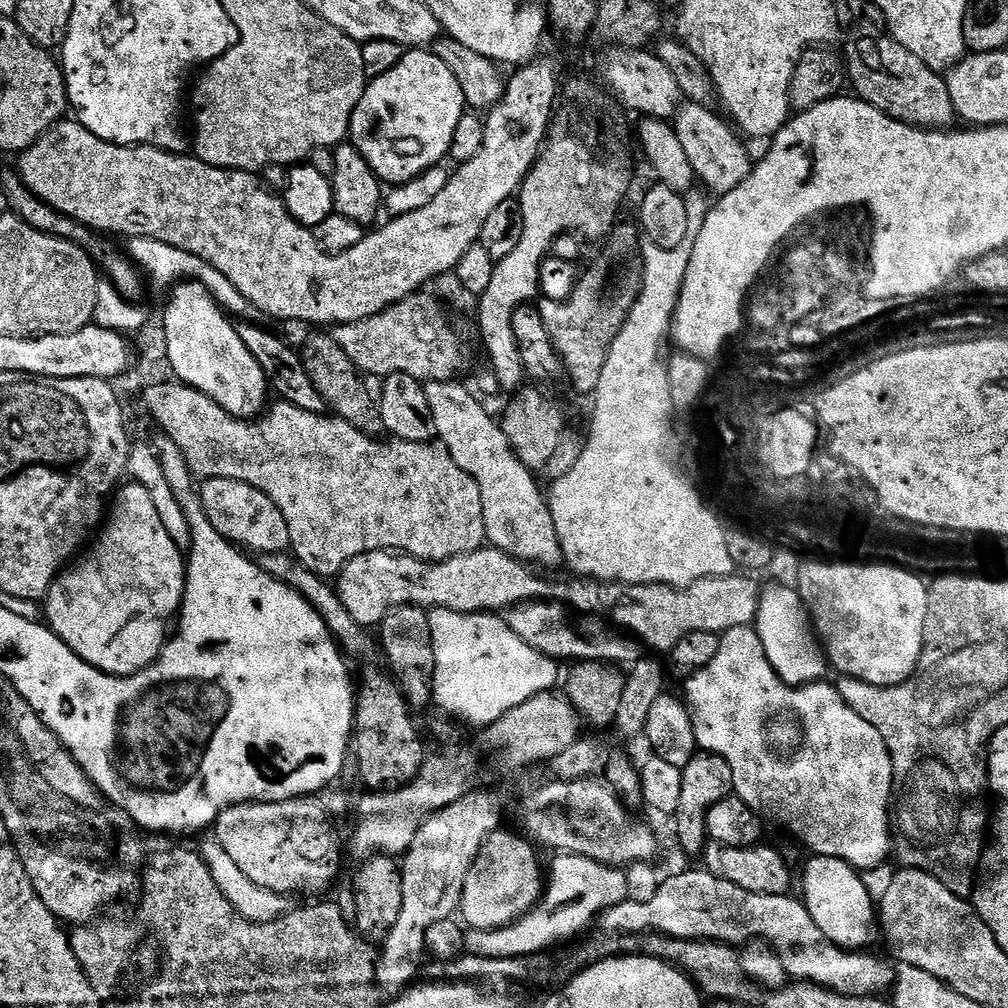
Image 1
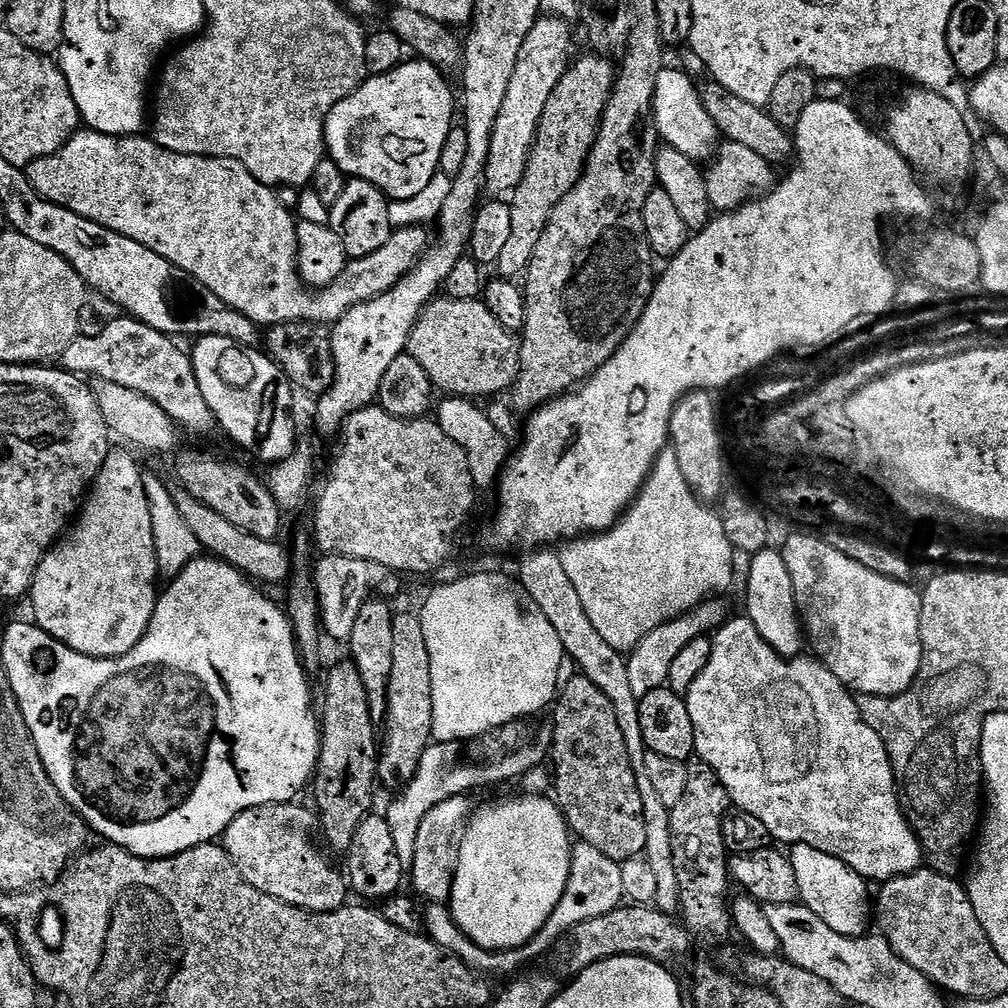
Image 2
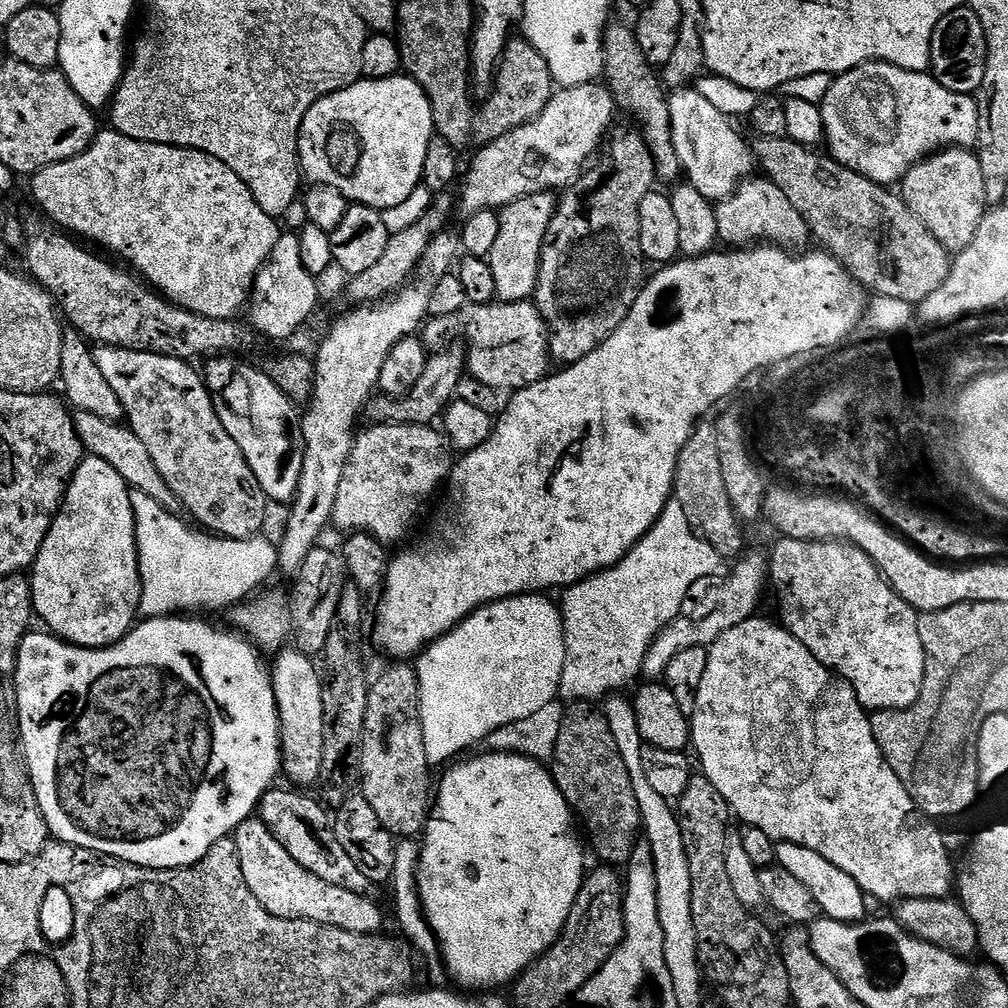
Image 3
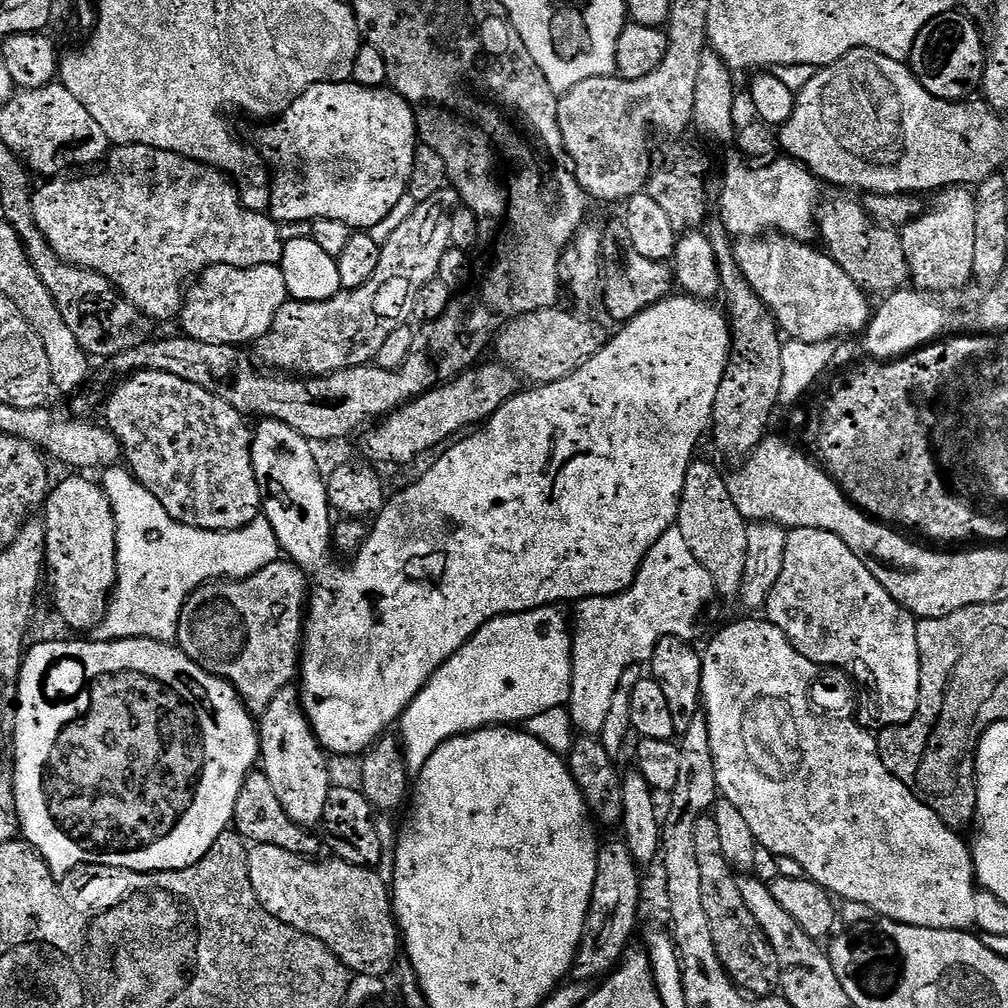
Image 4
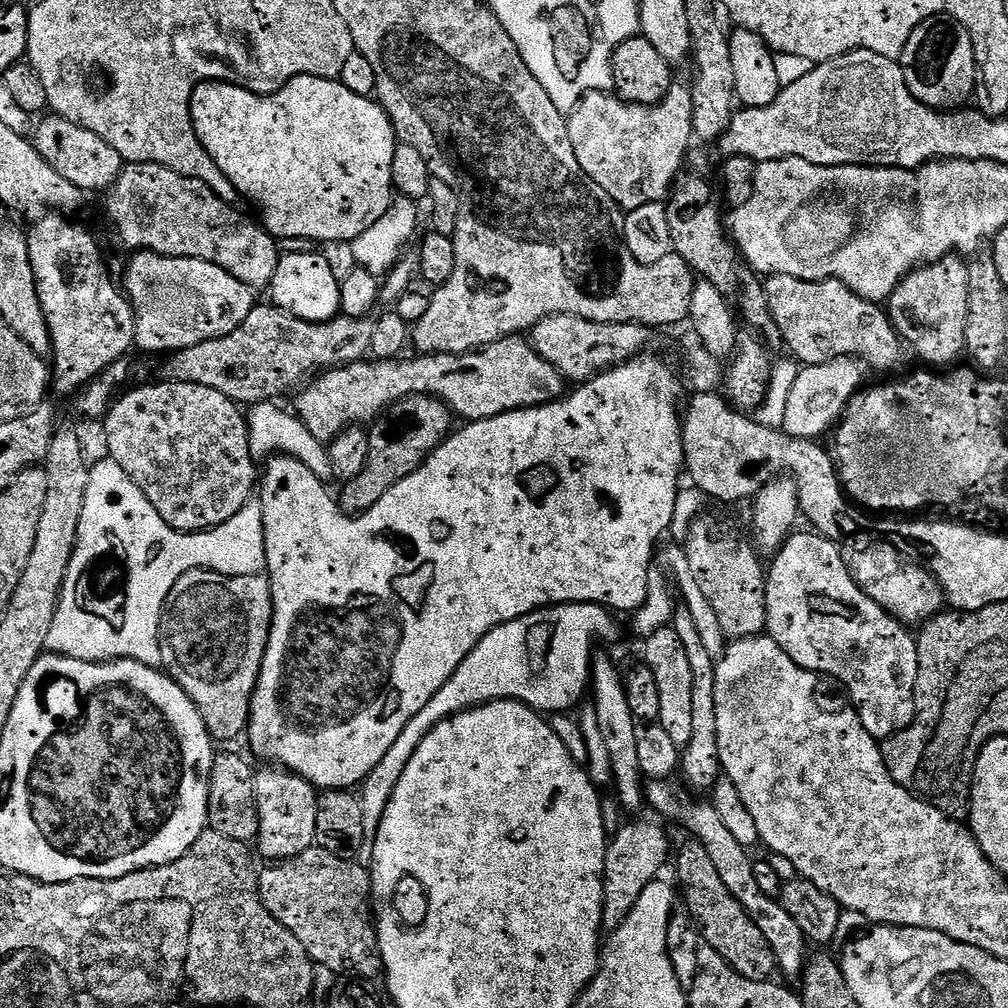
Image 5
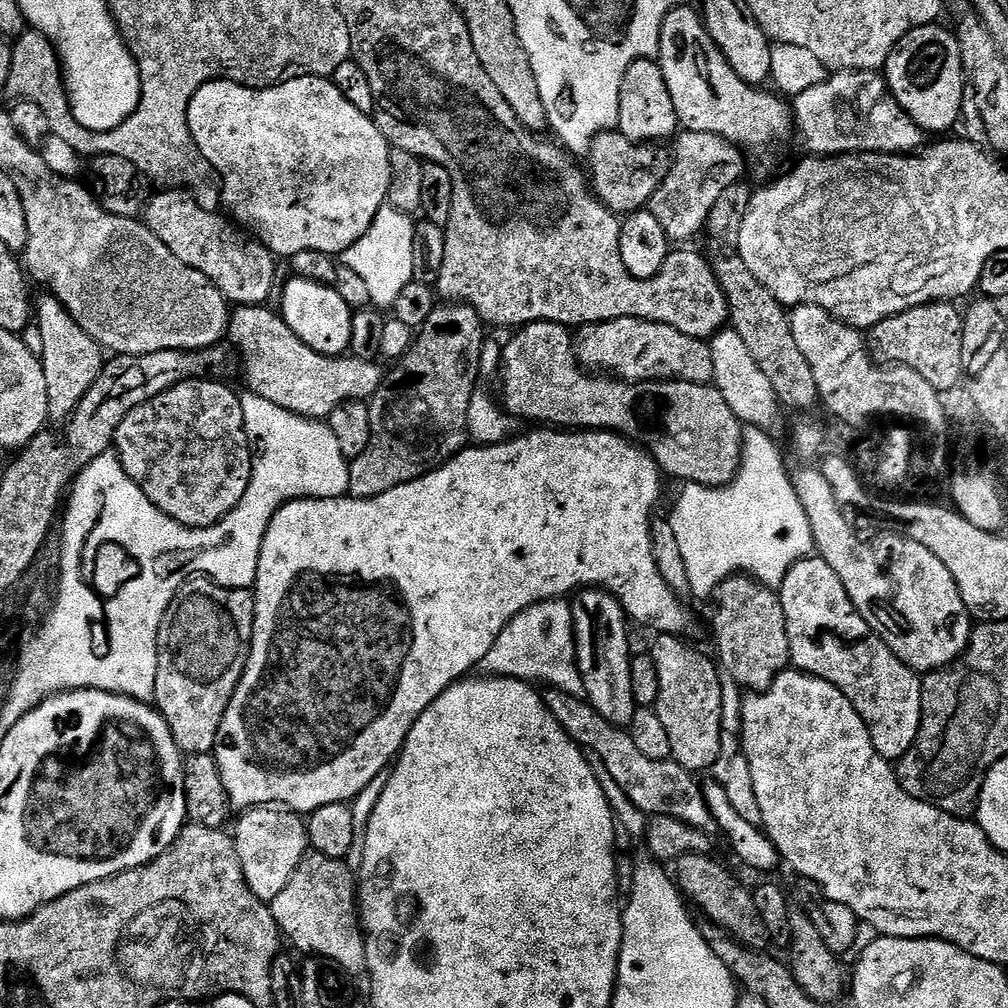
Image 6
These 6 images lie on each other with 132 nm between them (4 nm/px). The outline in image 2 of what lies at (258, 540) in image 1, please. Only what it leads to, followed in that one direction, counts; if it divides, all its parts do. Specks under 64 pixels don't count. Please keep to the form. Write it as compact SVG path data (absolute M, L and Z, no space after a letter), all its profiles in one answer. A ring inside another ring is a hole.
M188 452L180 460L180 480L183 487L198 502L210 506L210 510L222 514L234 526L254 534L254 538L275 540L281 534L280 515L282 509L263 479L258 480L240 464L231 464L228 460L219 460L216 456L207 456L204 452Z

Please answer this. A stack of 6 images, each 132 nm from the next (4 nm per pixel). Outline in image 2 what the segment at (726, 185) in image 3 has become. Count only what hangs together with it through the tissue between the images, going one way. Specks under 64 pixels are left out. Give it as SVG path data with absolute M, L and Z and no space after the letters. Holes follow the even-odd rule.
M665 66L658 74L652 114L656 117L656 131L667 147L682 150L686 158L697 162L708 162L715 157L718 147L717 128L699 100L694 80L679 67Z

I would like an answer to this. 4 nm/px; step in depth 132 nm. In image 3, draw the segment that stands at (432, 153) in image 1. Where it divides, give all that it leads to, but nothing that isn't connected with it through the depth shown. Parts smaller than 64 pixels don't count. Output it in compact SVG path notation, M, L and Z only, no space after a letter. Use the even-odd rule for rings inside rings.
M397 74L390 78L382 78L381 80L362 78L358 83L346 86L329 96L324 96L318 102L314 102L314 106L310 106L310 110L302 122L302 130L300 131L300 171L303 179L309 185L315 186L321 184L322 186L334 186L353 205L361 204L364 207L372 207L379 210L399 206L402 202L406 201L406 198L410 197L410 194L414 193L416 187L422 184L424 167L426 166L426 152L430 150L430 142L435 131L432 103L417 80L412 79L407 74Z

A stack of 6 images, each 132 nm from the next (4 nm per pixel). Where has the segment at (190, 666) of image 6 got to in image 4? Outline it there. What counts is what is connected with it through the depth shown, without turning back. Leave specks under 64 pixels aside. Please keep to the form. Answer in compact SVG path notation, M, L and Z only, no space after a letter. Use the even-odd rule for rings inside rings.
M287 558L244 580L203 584L182 606L175 643L202 670L231 684L249 715L262 717L276 695L297 679L309 592L308 577Z

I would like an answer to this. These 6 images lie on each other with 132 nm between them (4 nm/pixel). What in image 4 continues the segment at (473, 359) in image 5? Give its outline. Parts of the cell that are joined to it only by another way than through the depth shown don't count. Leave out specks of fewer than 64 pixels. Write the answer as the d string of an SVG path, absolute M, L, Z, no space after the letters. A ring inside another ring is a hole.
M500 362L495 363L481 363L479 366L473 366L467 372L455 376L448 383L423 392L411 404L404 405L399 411L392 412L391 415L385 417L379 426L376 426L380 428L374 429L373 432L365 431L363 436L365 435L364 448L368 451L369 456L367 459L377 465L408 464L411 460L426 455L431 448L439 449L447 445L453 438L459 437L465 430L489 420L507 400L511 400L522 388L521 381L511 368Z

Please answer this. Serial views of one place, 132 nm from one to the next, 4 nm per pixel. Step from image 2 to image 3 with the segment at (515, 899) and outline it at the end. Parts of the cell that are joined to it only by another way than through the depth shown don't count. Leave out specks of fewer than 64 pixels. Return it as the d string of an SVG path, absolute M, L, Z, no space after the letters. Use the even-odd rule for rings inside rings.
M485 751L484 756L476 756L466 760L454 768L449 767L444 777L439 777L438 791L434 796L434 807L428 817L428 827L422 833L420 844L420 870L416 875L422 906L426 918L444 953L444 967L453 981L457 980L464 988L484 988L480 990L504 990L520 979L528 968L531 968L544 953L555 946L558 937L564 933L566 922L572 913L574 902L584 884L586 867L584 868L584 848L572 829L574 813L566 802L562 790L554 782L551 771L541 761L531 760L509 752Z

